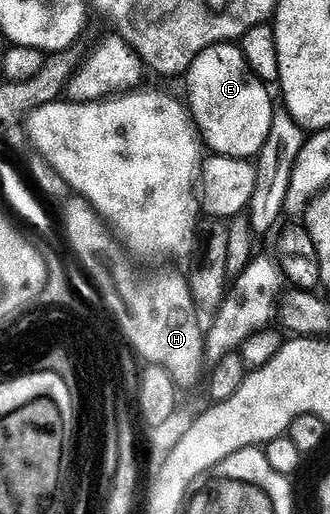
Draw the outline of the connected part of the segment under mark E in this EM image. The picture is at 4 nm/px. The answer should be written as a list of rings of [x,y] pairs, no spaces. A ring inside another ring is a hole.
[[[238,43],[218,44],[209,46],[209,50],[201,50],[197,58],[193,58],[193,66],[185,73],[187,80],[187,100],[189,115],[202,137],[211,147],[210,151],[216,156],[232,156],[238,160],[251,160],[258,157],[265,146],[266,140],[273,132],[271,123],[275,120],[275,108],[271,105],[268,85],[255,77],[254,72],[247,65],[247,59],[242,47]]]

